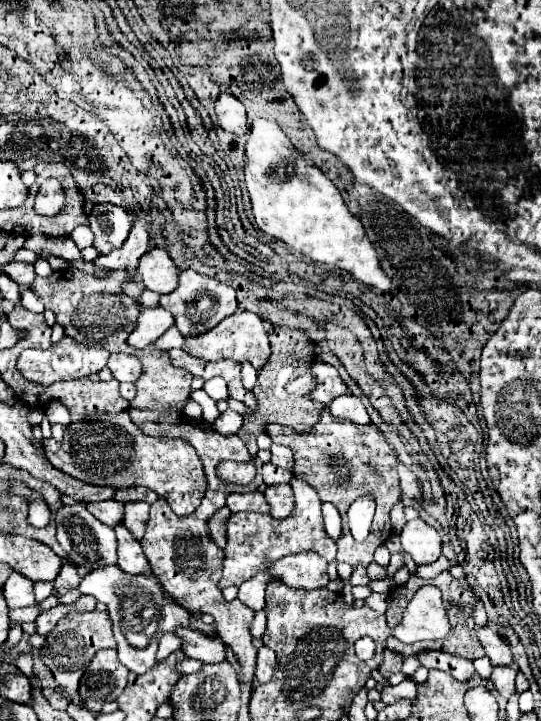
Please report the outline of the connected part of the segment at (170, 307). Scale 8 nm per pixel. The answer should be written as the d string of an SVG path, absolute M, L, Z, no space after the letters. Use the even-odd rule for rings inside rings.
M186 269L180 273L180 287L168 295L160 297L160 307L172 313L176 327L186 337L198 337L204 335L208 329L214 329L222 319L230 317L238 309L236 289L228 287L226 283L220 283L214 277L200 275L192 269Z

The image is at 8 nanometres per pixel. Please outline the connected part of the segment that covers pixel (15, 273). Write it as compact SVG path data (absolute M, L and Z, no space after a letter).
M10 261L10 263L4 267L4 273L10 275L18 285L24 285L24 287L30 287L32 281L36 279L36 271L34 271L34 265L32 265L32 263Z

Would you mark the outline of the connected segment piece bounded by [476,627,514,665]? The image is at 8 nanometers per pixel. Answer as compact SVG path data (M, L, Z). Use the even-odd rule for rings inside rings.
M492 627L478 629L476 633L478 633L478 639L480 639L480 645L486 649L486 655L490 657L490 661L494 665L514 665L512 649Z

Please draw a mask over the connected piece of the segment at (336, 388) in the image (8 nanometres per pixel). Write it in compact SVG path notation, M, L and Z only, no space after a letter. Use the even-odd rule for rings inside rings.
M316 363L316 365L312 365L312 373L316 377L316 389L310 393L310 397L314 401L328 405L332 399L336 399L348 391L348 387L340 379L336 367L332 367L328 363Z

